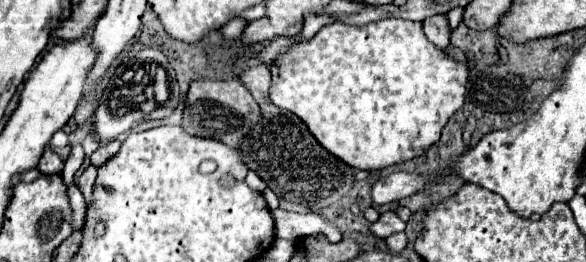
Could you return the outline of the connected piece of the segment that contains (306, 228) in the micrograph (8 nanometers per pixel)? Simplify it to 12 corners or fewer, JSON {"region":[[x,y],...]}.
{"region":[[272,210],[276,238],[296,240],[326,232],[342,238],[324,214]]}

